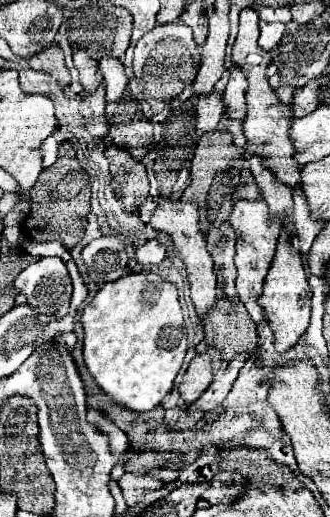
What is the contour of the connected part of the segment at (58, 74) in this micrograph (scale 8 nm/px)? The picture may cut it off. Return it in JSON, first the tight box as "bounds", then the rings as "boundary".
{"bounds":[29,44,71,86],"boundary":[[[53,44],[53,46],[45,48],[43,52],[35,54],[33,58],[29,58],[29,64],[35,70],[43,70],[43,72],[49,72],[51,76],[55,76],[61,86],[67,86],[71,82],[69,70],[63,60],[63,50],[57,44]]]}

